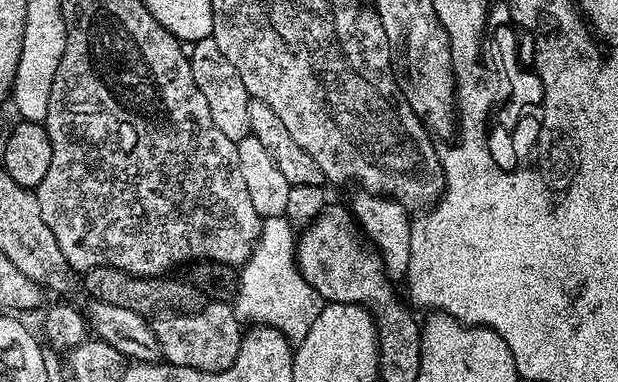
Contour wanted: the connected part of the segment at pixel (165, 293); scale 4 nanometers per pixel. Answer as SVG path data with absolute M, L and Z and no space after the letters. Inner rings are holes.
M103 264L97 268L92 268L90 271L83 273L82 288L89 292L89 297L92 300L98 300L102 303L109 303L113 306L122 306L123 309L134 310L143 314L155 314L158 312L197 312L202 310L206 303L206 297L198 286L194 286L187 279L168 280L172 278L161 278L158 276L135 276L129 272L123 272L117 268L111 268Z

